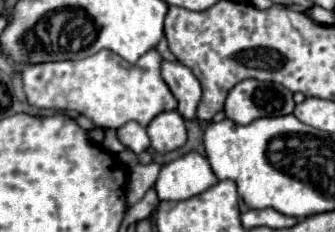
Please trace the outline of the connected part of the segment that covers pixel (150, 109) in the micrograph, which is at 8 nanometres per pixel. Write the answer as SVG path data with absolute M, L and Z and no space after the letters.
M102 49L80 61L26 65L22 71L22 83L26 99L32 107L76 111L88 117L94 125L106 129L118 129L128 121L136 121L146 127L158 113L172 111L178 105L160 75L160 63L162 57L154 49L142 55L136 63L128 63L120 55Z

